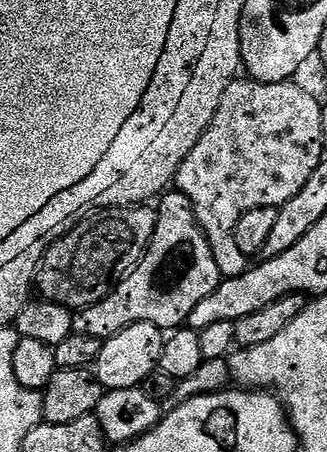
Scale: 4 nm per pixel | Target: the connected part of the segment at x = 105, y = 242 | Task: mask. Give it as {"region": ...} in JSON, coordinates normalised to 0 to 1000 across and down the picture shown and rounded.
{"region":[[[456,458],[309,465],[229,496],[202,520],[141,529],[104,624],[119,655],[223,688],[306,668],[401,602],[453,551],[480,473]]]}

